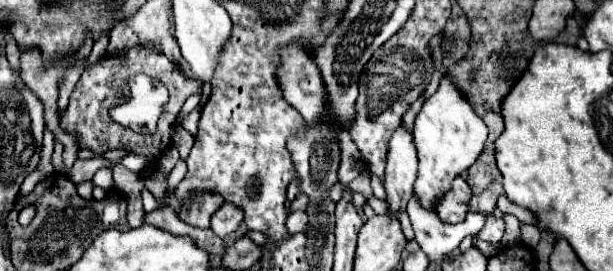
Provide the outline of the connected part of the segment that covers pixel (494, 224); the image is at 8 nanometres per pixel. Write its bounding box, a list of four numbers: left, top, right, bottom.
[477,215,505,245]

